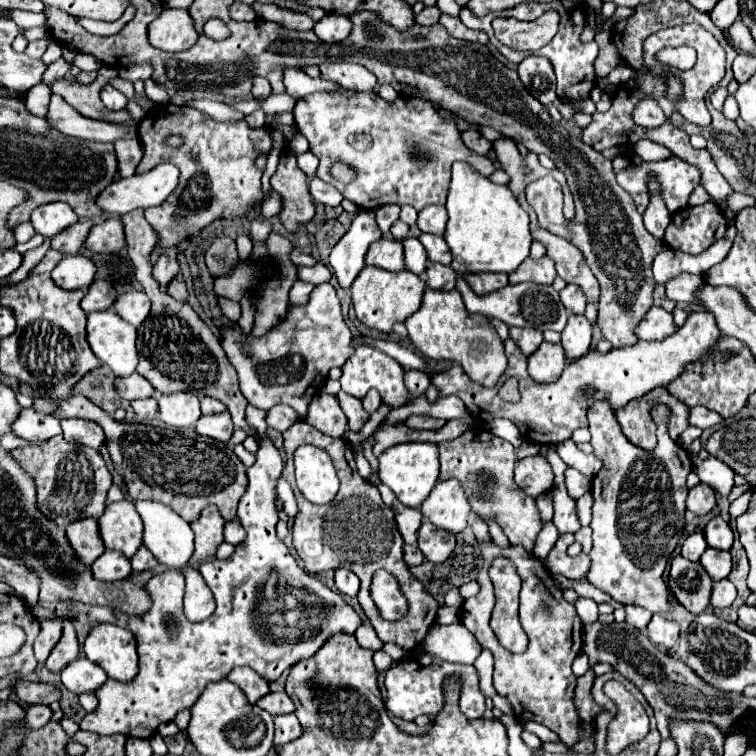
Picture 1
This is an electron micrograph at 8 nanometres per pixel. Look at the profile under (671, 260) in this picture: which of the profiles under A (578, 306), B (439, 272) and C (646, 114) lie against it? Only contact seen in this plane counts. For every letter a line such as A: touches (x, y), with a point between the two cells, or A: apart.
A: apart
B: apart
C: apart

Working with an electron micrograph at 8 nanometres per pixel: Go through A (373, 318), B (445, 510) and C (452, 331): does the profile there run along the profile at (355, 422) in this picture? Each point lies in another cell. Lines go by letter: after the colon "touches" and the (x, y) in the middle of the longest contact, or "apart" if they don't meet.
A: apart
B: apart
C: apart

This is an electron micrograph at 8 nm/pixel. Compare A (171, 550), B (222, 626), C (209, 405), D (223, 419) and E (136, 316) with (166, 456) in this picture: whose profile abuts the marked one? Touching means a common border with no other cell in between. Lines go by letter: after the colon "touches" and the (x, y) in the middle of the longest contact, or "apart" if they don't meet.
A: touches (167, 505)
B: touches (244, 491)
C: apart
D: touches (207, 436)
E: apart

